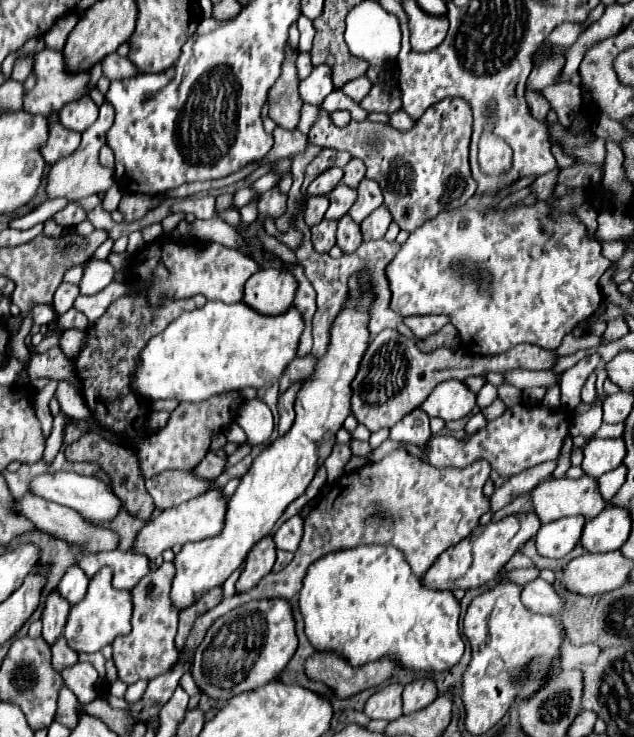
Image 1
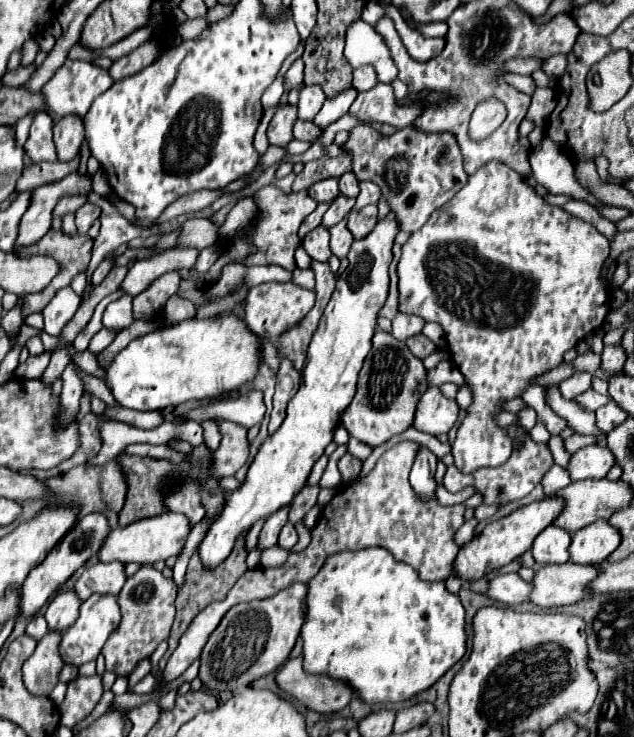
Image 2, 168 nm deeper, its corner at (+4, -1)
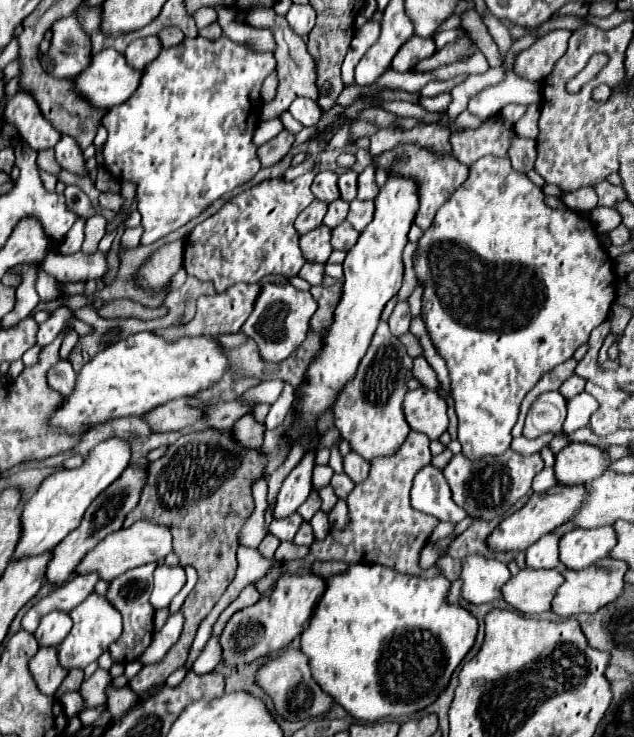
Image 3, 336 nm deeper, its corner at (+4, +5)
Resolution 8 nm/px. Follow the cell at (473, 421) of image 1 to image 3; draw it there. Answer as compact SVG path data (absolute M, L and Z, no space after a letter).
M521 435L521 437L513 439L511 447L513 447L515 451L523 453L523 455L531 455L531 453L539 453L539 451L545 447L545 443L551 441L551 437L553 437L553 435L541 435L541 437L537 437L537 439L527 439L527 437Z

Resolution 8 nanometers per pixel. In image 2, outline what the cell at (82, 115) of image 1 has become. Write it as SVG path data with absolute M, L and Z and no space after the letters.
M67 115L53 127L55 135L55 145L57 145L57 155L59 161L69 161L77 157L79 147L85 137L85 125L79 115Z

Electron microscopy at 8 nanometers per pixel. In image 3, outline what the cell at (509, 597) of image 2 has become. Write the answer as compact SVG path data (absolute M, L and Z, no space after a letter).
M479 553L465 555L461 559L461 597L473 605L489 603L501 597L501 587L509 581L511 573L505 563L497 559L485 559Z

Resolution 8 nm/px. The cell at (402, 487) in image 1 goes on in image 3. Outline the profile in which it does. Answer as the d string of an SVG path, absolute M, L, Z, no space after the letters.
M411 431L399 451L391 457L377 457L371 461L371 473L367 481L355 485L355 489L347 497L351 525L345 531L331 531L323 541L315 541L311 545L311 553L305 559L291 563L277 563L273 571L259 579L255 585L259 591L265 591L279 575L283 573L309 573L309 565L313 561L345 561L353 563L379 563L401 573L421 575L421 577L437 577L437 567L427 571L419 569L419 551L427 543L431 531L439 523L435 517L415 511L411 506L410 490L417 472L432 460L429 437L423 433Z

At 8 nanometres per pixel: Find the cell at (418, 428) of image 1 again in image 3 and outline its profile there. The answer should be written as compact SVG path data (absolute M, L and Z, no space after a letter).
M427 465L417 473L411 489L411 505L425 515L437 517L439 521L449 521L453 525L465 519L465 509L453 503L443 473L433 465Z

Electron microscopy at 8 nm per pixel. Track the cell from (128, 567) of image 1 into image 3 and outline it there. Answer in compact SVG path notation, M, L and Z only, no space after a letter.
M95 573L91 575L75 575L69 583L57 587L53 593L37 601L21 619L21 627L29 633L33 633L39 625L39 619L51 611L65 611L69 613L73 607L77 607L89 593L93 593L95 583L99 577Z

